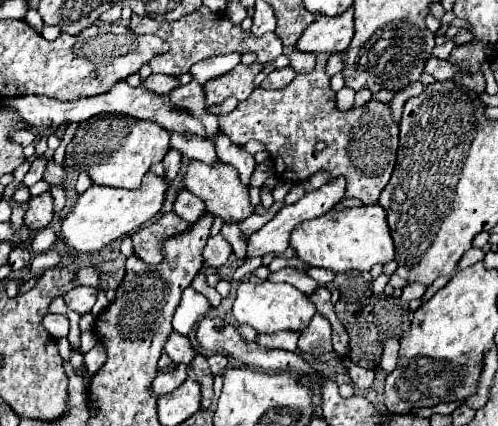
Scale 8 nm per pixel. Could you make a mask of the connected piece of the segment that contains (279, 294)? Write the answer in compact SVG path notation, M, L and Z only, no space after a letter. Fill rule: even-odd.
M266 280L262 284L242 282L238 286L238 294L236 294L236 300L234 300L232 314L238 320L238 324L248 324L248 326L256 328L258 332L274 334L274 332L280 332L280 330L302 332L308 326L308 322L312 320L312 316L316 314L316 308L310 302L310 298L306 294L302 294L300 290L296 290L294 286L274 284L274 282Z

